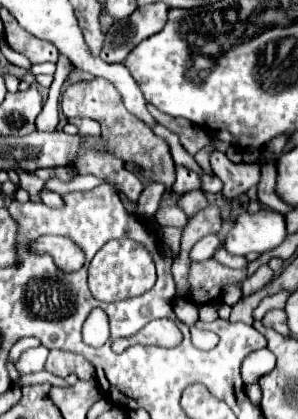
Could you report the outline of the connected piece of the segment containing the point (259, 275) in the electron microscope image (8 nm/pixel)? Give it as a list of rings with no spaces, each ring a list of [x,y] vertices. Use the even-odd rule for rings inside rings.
[[[260,266],[248,280],[244,280],[242,282],[242,292],[244,292],[244,296],[250,296],[252,292],[256,292],[258,288],[264,288],[270,280],[272,280],[272,276],[274,276],[274,272],[270,270],[270,266]]]

